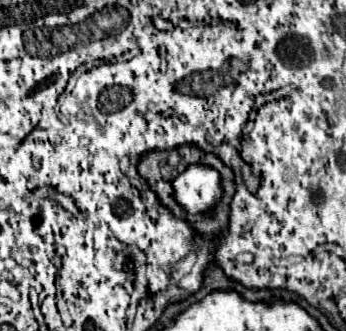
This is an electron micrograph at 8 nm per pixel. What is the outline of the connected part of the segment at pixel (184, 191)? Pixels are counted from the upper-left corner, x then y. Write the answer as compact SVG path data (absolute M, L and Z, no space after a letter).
M203 163L187 165L173 179L173 197L191 215L213 211L223 197L219 171Z

